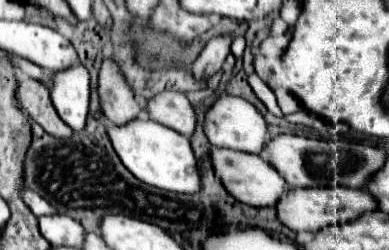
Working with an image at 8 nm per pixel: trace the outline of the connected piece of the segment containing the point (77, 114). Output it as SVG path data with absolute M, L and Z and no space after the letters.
M78 62L68 70L54 74L50 100L58 116L72 128L84 130L88 116L88 98L90 98L90 76L88 70Z

